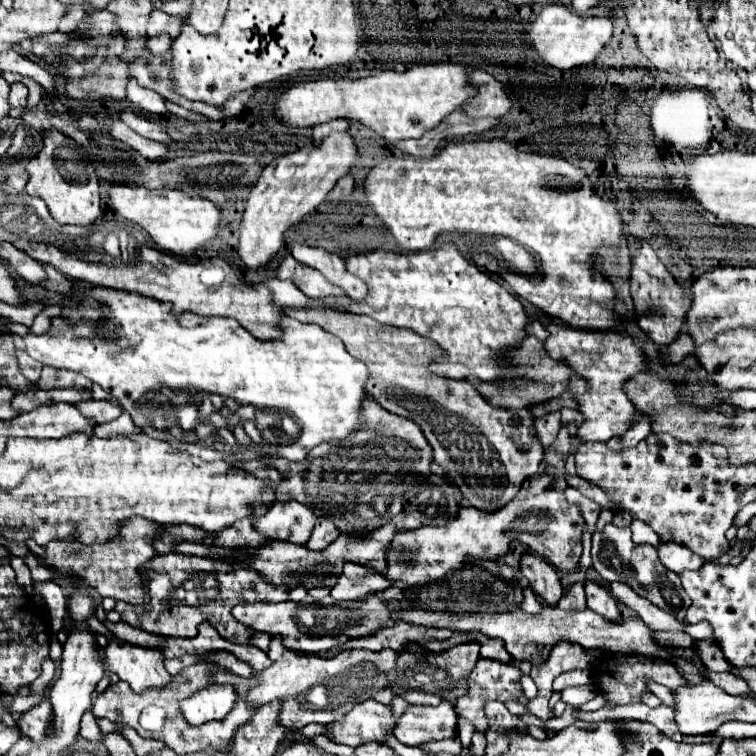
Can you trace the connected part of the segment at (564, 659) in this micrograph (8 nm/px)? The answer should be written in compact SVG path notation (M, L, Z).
M560 641L552 651L548 661L542 667L532 667L532 679L538 687L538 697L528 703L530 713L534 713L540 719L552 717L552 711L548 707L548 699L552 695L552 681L570 669L590 669L602 653L596 649L582 649L582 645L574 645L570 641Z

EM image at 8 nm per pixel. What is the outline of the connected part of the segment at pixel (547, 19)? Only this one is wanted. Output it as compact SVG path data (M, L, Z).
M552 3L544 7L530 27L532 45L538 49L546 65L558 69L570 69L578 65L590 65L602 47L610 41L614 21L610 17L580 17L564 3Z

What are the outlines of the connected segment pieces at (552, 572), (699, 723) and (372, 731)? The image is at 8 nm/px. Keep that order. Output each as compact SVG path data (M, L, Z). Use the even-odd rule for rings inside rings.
M524 553L520 559L520 573L528 579L530 587L550 605L556 605L562 597L562 585L558 571L542 557Z
M712 683L680 687L674 691L674 699L676 721L680 731L686 735L714 733L724 723L722 719L730 719L744 707L742 697L728 695L724 689Z
M366 699L364 703L358 703L342 721L332 723L326 735L332 741L350 747L358 747L368 741L384 743L384 739L392 733L392 729L386 727L388 721L396 721L392 707Z

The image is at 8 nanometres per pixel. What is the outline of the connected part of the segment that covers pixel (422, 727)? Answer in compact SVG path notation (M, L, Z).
M442 700L438 707L412 705L400 719L394 737L410 747L422 747L424 743L450 739L457 728L454 707Z

